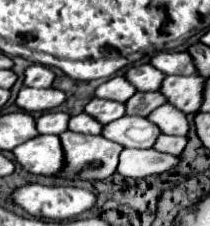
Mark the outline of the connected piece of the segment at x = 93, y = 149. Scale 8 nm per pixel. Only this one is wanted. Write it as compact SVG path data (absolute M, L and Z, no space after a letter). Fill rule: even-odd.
M66 131L58 135L66 153L62 177L68 181L102 181L116 171L122 145L106 141L102 135L82 135Z

